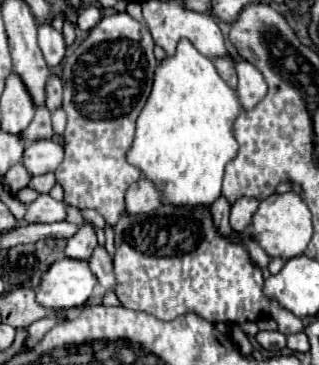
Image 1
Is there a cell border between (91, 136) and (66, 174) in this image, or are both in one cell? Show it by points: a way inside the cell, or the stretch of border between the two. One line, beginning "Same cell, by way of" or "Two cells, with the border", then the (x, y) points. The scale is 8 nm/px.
Same cell, by way of (69, 149)

